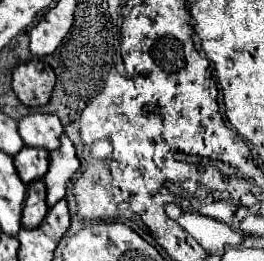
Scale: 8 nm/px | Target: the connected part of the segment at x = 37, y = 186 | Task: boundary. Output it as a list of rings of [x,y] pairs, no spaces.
[[[35,180],[27,188],[27,200],[25,200],[21,222],[25,228],[37,228],[37,224],[45,220],[47,212],[49,212],[49,206],[45,204],[45,184],[43,180]]]

